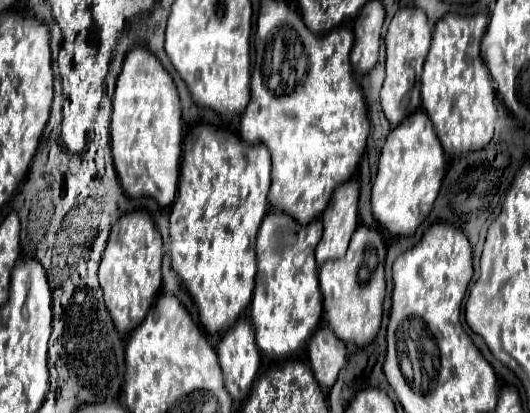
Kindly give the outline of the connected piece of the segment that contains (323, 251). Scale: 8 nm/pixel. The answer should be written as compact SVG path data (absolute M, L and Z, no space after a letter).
M352 178L346 186L338 186L338 190L334 190L334 198L330 200L330 206L326 206L326 214L322 214L324 236L316 246L318 264L330 258L344 258L348 242L358 228L358 196L358 178Z

